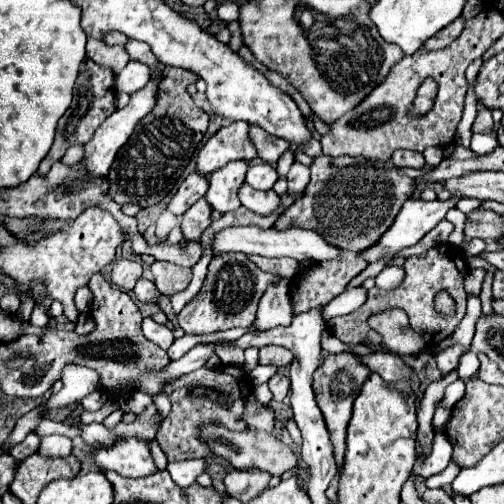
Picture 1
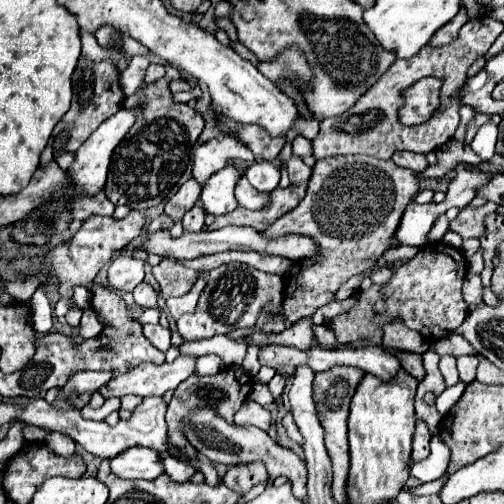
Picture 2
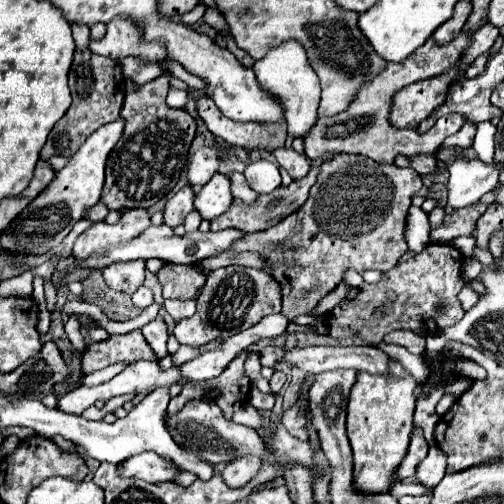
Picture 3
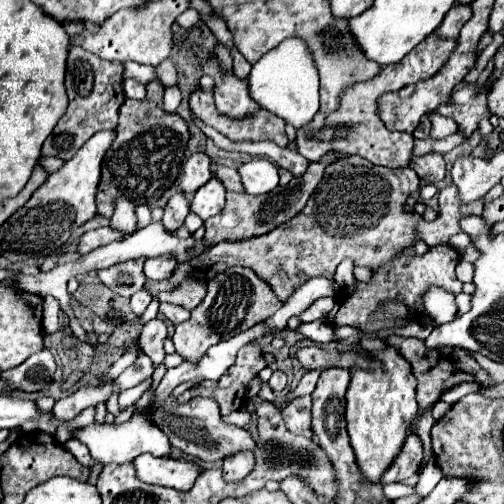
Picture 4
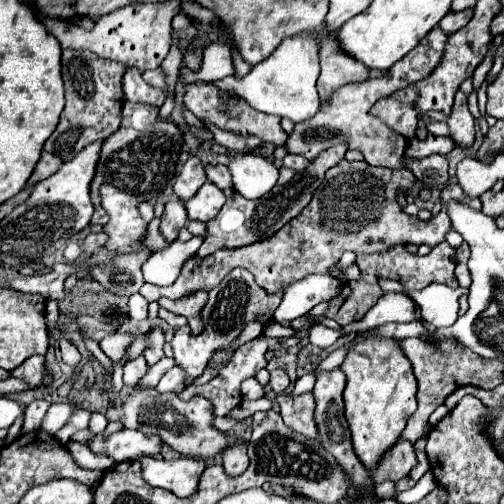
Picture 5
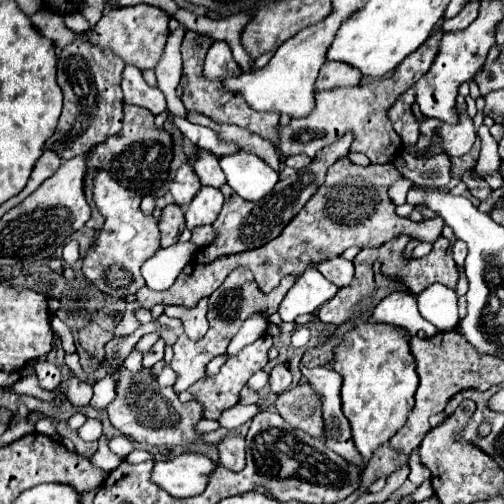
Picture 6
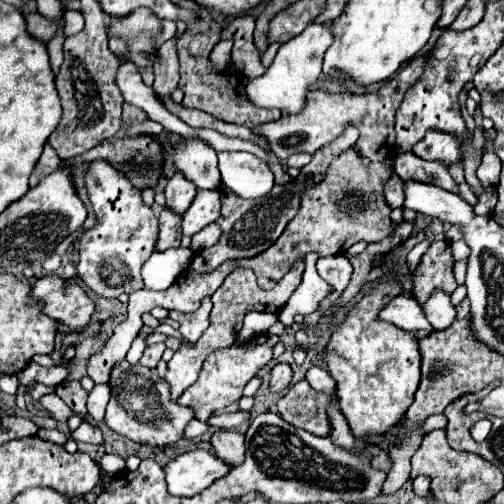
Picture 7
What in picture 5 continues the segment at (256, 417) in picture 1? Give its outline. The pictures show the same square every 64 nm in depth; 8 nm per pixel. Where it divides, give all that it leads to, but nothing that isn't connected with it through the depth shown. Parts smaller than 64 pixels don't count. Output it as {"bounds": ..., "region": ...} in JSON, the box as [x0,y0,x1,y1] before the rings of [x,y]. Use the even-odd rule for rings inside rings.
{"bounds":[213,416,242,432],"region":[[[230,416],[216,417],[213,424],[218,430],[225,432],[228,430],[234,430],[236,426],[240,426],[242,420],[236,420],[236,418],[230,418]]]}

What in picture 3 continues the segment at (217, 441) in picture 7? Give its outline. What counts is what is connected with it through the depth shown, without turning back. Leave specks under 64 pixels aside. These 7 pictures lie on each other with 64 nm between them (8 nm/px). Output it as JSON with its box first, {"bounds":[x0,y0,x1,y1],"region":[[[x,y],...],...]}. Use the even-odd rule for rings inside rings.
{"bounds":[222,456,262,488],"region":[[[246,456],[244,460],[232,460],[224,466],[222,478],[230,488],[242,488],[258,476],[260,466],[262,466],[262,462],[256,460],[254,456]]]}

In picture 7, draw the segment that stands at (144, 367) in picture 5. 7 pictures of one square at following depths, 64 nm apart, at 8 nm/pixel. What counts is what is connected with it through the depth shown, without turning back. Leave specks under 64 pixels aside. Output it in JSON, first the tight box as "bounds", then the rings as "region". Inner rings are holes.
{"bounds":[126,338,146,366],"region":[[[136,338],[136,340],[132,342],[132,346],[130,346],[128,354],[126,354],[126,360],[128,360],[132,366],[136,366],[136,364],[138,364],[138,360],[140,360],[140,356],[142,356],[142,352],[144,352],[144,348],[146,348],[144,338]]]}

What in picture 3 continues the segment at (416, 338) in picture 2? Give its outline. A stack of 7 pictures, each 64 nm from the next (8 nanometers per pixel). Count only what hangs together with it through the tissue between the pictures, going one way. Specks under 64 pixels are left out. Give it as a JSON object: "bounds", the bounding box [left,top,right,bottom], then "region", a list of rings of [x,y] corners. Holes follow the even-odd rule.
{"bounds":[384,330,426,356],"region":[[[394,330],[384,336],[384,342],[404,346],[408,352],[418,354],[418,356],[424,356],[424,352],[426,352],[426,340],[412,330]]]}

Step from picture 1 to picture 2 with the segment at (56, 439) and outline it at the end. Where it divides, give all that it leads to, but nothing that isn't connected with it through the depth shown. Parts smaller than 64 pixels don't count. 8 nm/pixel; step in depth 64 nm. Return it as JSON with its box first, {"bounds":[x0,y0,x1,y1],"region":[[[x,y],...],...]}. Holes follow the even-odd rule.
{"bounds":[44,432,74,456],"region":[[[50,432],[44,440],[44,446],[48,446],[48,450],[60,456],[70,456],[74,452],[74,440],[60,432]]]}

